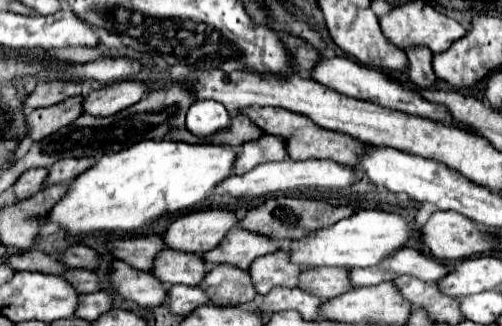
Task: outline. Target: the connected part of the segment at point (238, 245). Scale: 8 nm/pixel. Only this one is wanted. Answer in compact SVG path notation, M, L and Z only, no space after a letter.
M234 228L228 232L228 238L220 242L214 250L206 252L204 258L210 264L232 264L238 268L248 268L256 258L276 252L278 244L262 234L252 234L244 228Z

